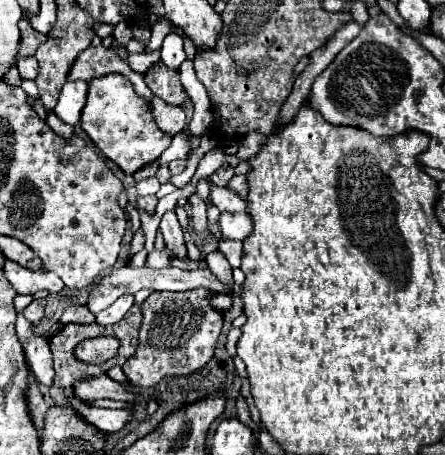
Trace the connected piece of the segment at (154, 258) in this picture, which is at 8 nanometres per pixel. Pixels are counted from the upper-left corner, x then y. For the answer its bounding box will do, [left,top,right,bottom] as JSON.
[146,248,174,268]

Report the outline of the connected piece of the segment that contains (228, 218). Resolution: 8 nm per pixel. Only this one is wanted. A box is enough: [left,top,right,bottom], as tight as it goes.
[218,212,252,240]

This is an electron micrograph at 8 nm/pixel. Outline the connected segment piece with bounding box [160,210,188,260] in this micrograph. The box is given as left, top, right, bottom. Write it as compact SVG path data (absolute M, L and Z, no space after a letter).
M174 210L166 212L162 216L162 222L160 222L160 232L164 236L164 244L168 248L172 248L172 252L176 254L178 260L188 260L188 254L186 254L186 242L184 242L184 232L180 228L180 222L174 214Z

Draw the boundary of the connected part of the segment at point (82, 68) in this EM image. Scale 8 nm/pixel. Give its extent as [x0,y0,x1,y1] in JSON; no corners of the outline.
[66,46,154,98]

